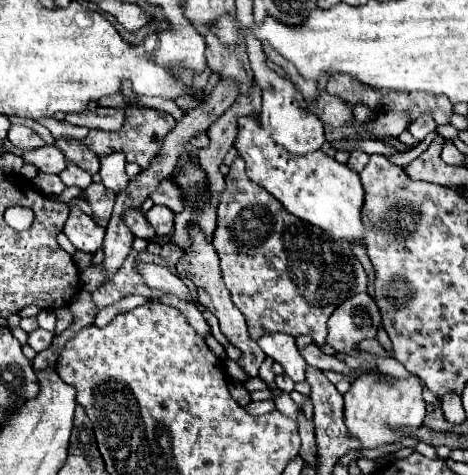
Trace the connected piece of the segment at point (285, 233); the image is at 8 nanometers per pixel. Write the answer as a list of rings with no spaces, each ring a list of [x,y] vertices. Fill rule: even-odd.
[[[237,156],[233,160],[233,164],[229,166],[229,174],[225,176],[225,192],[221,194],[221,202],[219,202],[217,212],[219,212],[219,224],[217,224],[217,230],[215,230],[213,246],[215,246],[215,250],[219,254],[219,260],[221,260],[221,276],[223,276],[223,282],[227,286],[227,290],[231,292],[231,302],[243,312],[243,316],[247,320],[247,326],[249,326],[251,340],[257,340],[259,336],[263,336],[267,332],[285,332],[285,334],[291,334],[295,338],[301,336],[301,334],[309,334],[317,346],[325,346],[327,344],[327,320],[329,320],[329,316],[335,312],[335,308],[345,298],[351,298],[351,296],[367,290],[367,274],[365,274],[363,266],[359,264],[359,260],[355,258],[355,254],[351,252],[349,244],[345,240],[335,240],[335,238],[327,236],[327,232],[323,232],[321,228],[311,228],[311,224],[303,224],[303,220],[295,220],[295,216],[291,216],[265,188],[261,188],[259,184],[255,184],[253,180],[247,178],[245,162],[243,162],[241,156]]]

